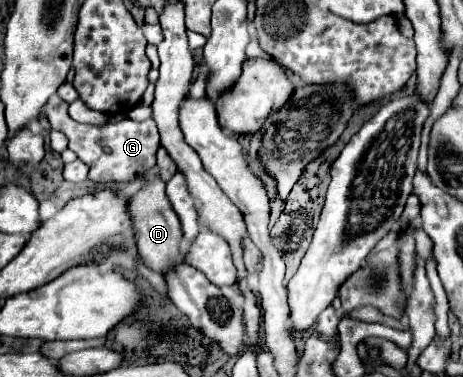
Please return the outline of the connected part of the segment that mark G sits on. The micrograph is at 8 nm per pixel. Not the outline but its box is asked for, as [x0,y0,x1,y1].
[44,95,160,183]

